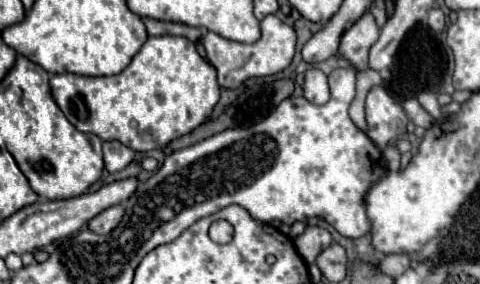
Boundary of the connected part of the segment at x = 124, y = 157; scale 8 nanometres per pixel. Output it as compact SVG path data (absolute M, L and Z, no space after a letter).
M106 141L104 143L104 167L110 173L122 171L124 167L130 165L130 161L134 159L134 151L126 145L122 145L120 141Z

